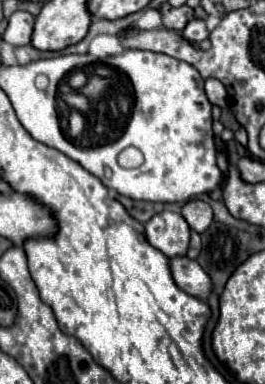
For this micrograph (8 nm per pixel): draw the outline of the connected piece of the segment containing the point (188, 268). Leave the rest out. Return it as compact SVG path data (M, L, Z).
M176 257L170 259L170 269L176 285L182 291L198 299L208 299L208 295L212 293L212 279L196 261L188 257Z

